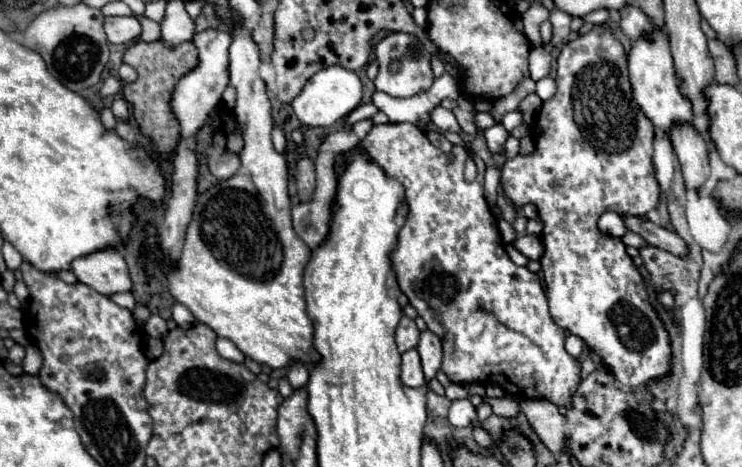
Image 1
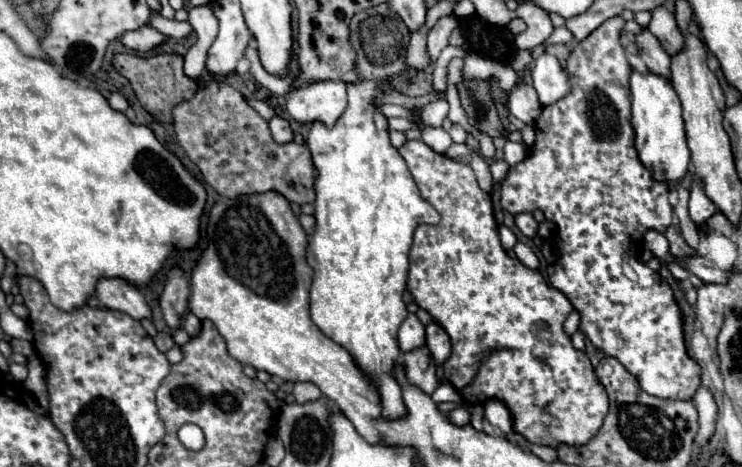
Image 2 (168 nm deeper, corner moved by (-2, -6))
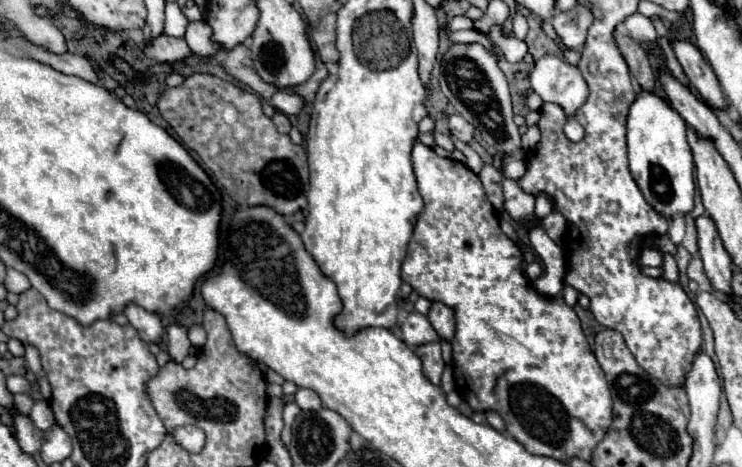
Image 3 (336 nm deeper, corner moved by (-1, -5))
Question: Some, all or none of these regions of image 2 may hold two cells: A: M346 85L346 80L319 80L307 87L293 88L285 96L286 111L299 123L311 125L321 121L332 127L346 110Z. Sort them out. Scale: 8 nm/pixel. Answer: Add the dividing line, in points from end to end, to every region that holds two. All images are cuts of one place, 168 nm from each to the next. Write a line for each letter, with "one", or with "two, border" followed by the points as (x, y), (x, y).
A: one

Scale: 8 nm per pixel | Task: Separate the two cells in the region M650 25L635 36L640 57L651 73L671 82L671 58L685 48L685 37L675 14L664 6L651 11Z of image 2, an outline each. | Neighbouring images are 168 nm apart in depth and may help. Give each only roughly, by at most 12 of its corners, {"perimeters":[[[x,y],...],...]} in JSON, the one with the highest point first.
{"perimeters":[[[664,6],[651,11],[648,31],[670,58],[685,48],[675,14]],[[648,31],[635,43],[650,72],[671,82],[670,55]]]}

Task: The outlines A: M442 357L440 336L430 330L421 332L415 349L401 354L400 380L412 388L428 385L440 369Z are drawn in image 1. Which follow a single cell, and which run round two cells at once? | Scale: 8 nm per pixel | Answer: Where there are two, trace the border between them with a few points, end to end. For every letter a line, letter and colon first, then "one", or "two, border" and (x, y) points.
A: two, border (415, 347), (421, 366), (426, 384)

